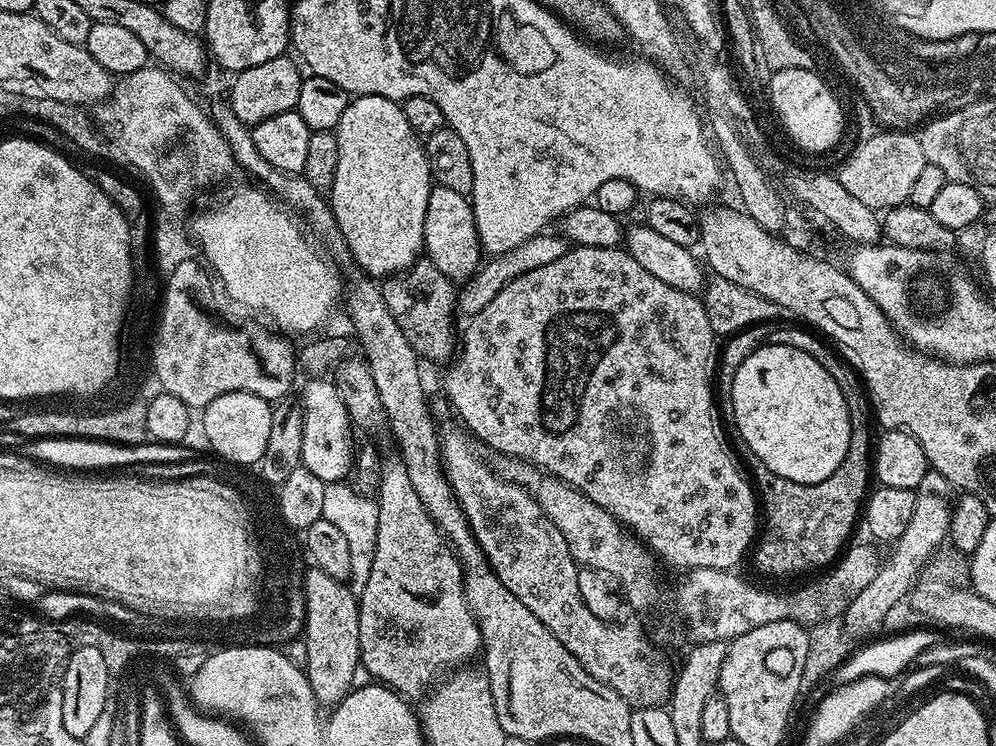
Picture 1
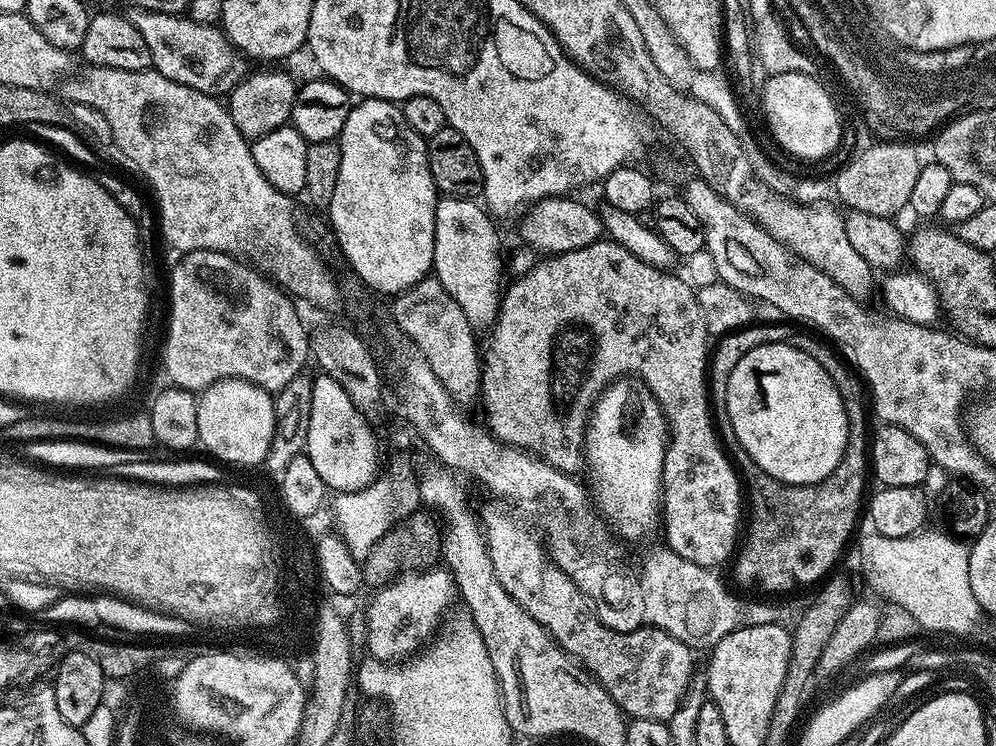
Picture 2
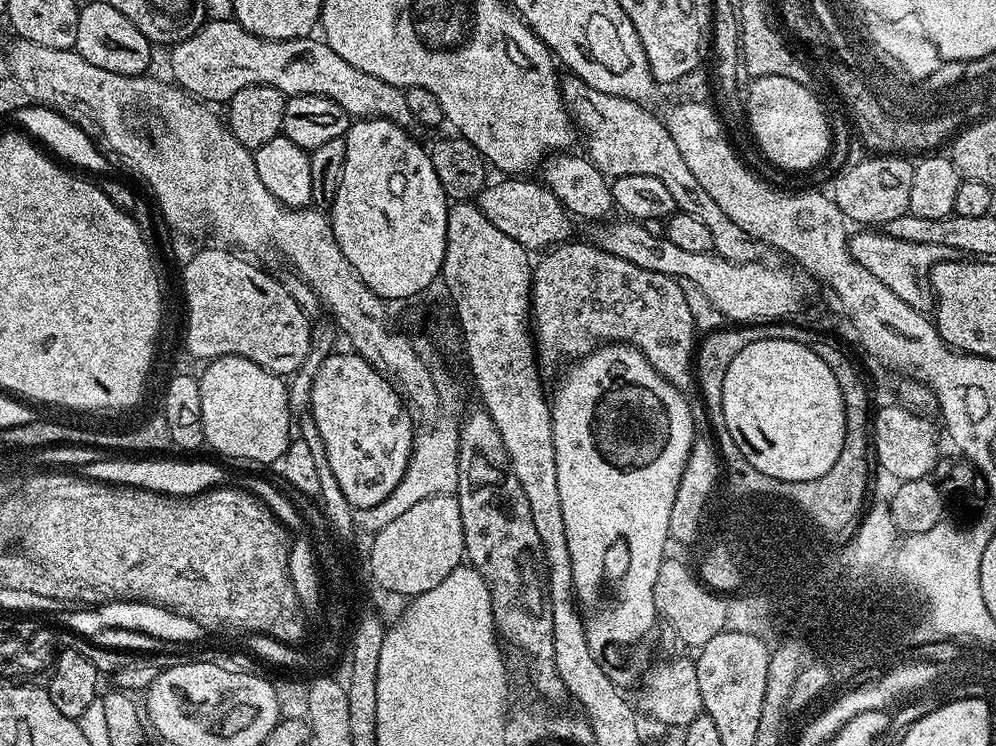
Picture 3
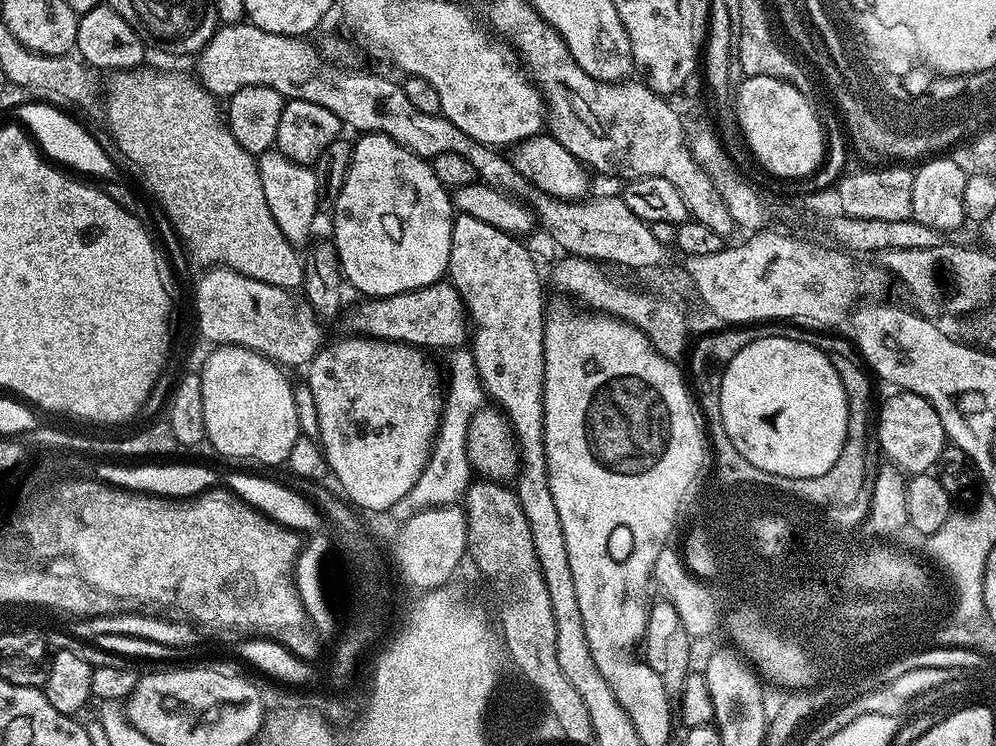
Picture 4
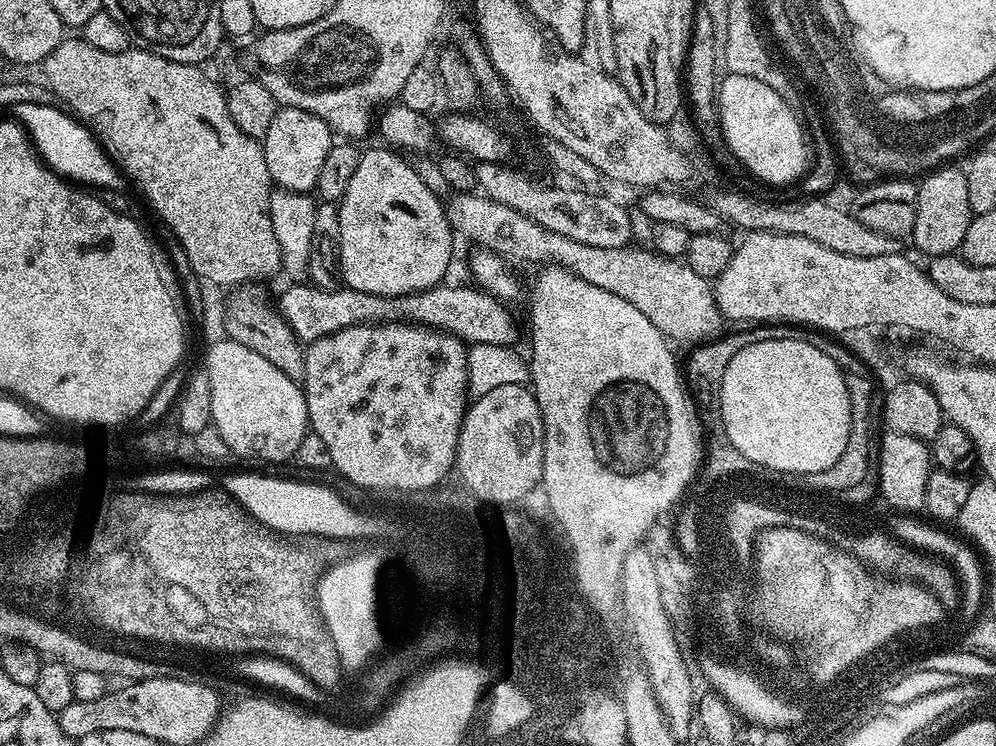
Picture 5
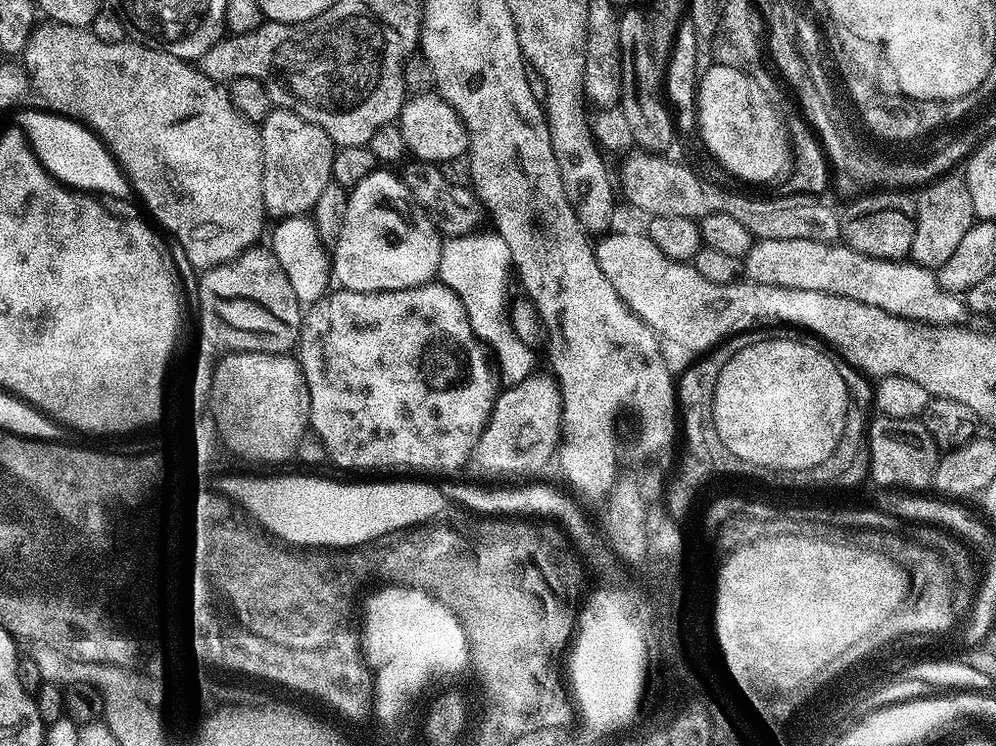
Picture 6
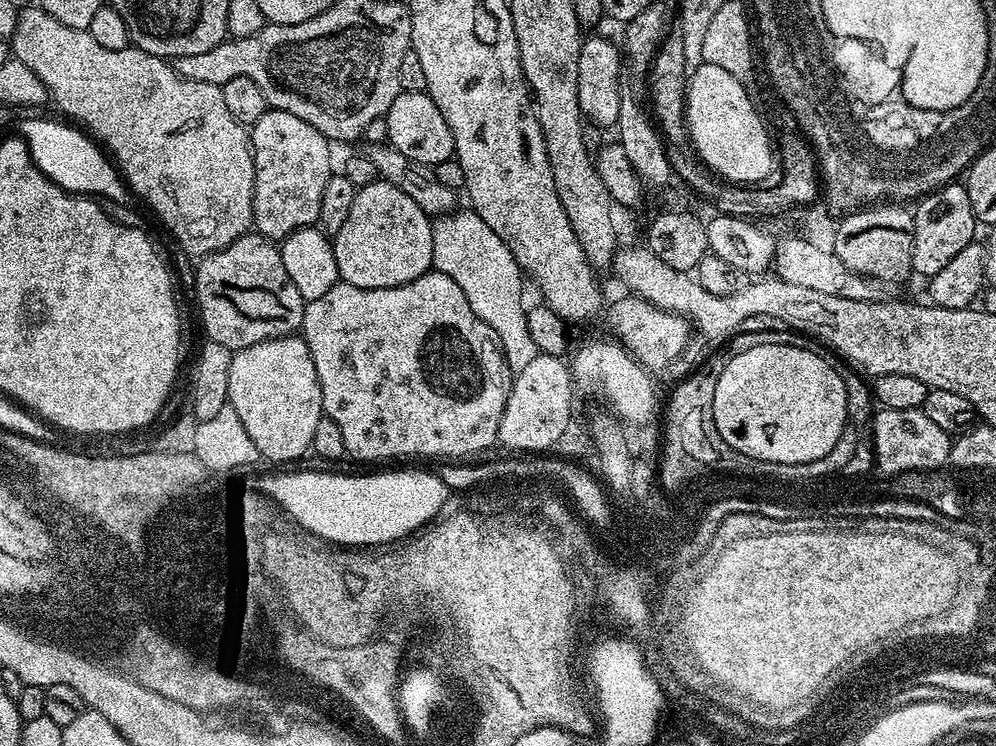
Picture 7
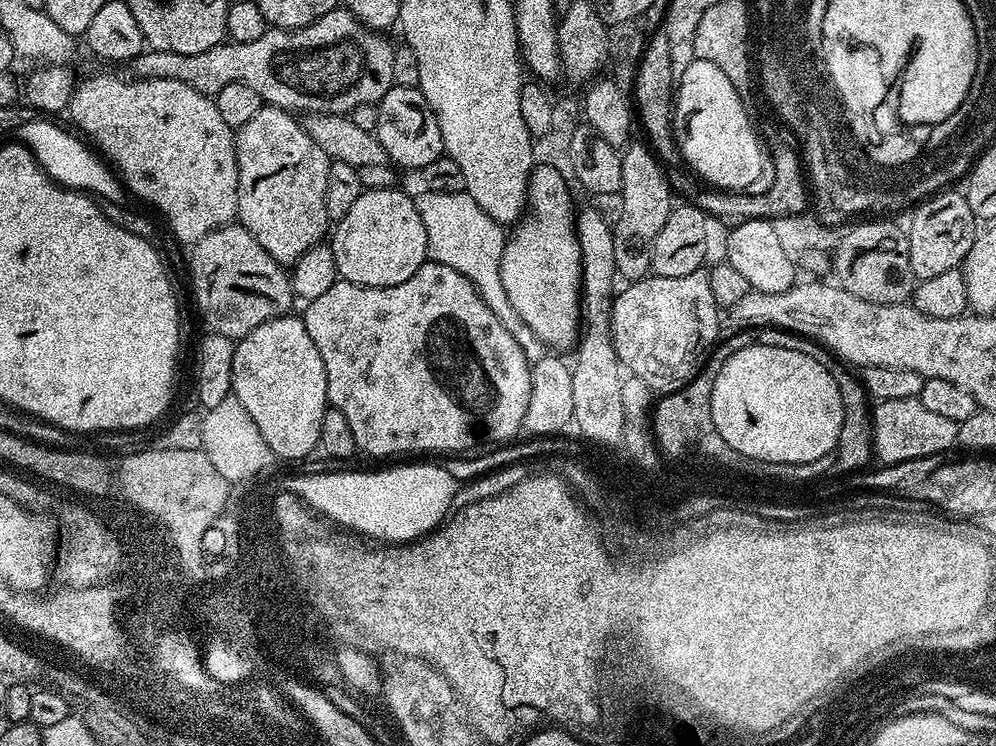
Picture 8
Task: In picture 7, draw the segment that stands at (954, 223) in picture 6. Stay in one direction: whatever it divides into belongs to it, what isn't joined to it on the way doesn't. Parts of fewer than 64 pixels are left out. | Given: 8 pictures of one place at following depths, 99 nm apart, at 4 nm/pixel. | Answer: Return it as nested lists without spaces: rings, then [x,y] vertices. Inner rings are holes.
[[[951,182],[924,196],[915,205],[912,222],[914,238],[913,273],[918,277],[930,278],[938,274],[968,244],[977,239],[978,221],[970,206],[970,194],[960,182]]]

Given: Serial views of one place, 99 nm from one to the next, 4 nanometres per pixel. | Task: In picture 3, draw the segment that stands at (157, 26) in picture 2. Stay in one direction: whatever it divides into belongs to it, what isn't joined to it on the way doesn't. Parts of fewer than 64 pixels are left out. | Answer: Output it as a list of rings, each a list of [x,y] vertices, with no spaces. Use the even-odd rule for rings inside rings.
[[[235,19],[208,20],[190,38],[186,38],[181,44],[171,45],[172,52],[172,76],[179,87],[183,88],[189,96],[195,97],[201,102],[210,100],[231,100],[238,90],[246,86],[270,86],[289,96],[321,96],[330,98],[346,110],[350,118],[363,118],[365,120],[393,120],[395,124],[408,126],[413,123],[409,108],[406,107],[405,89],[394,86],[390,82],[382,82],[380,78],[374,78],[372,74],[366,74],[350,62],[338,58],[334,50],[324,43],[323,39],[312,36],[299,36],[296,40],[267,40],[250,34]]]

